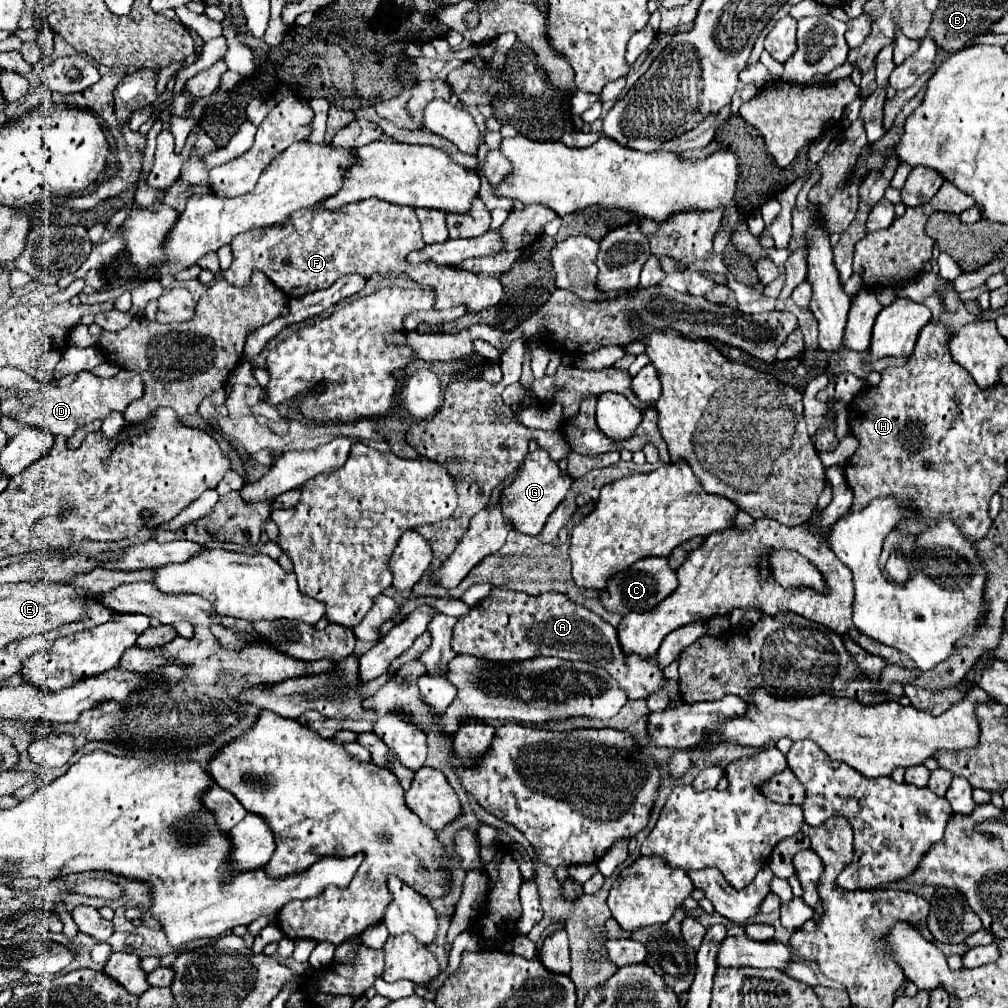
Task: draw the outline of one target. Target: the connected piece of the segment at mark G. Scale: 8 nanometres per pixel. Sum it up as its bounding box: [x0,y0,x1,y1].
[502,448,574,536]

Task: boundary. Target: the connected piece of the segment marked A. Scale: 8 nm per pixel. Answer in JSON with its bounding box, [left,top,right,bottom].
[452,586,664,698]

